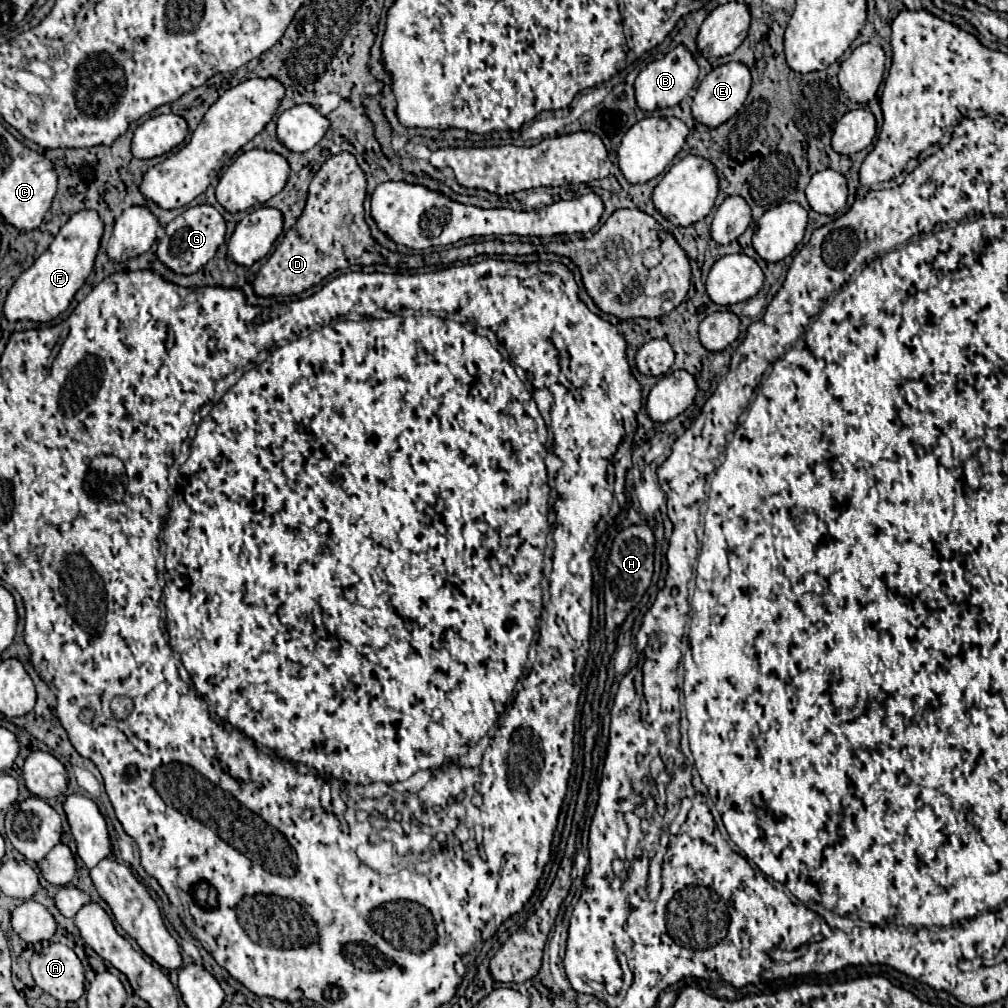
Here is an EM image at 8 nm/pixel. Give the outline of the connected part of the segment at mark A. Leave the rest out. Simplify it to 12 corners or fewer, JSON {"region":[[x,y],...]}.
{"region":[[46,942],[30,960],[34,982],[62,1004],[84,994],[74,950]]}

